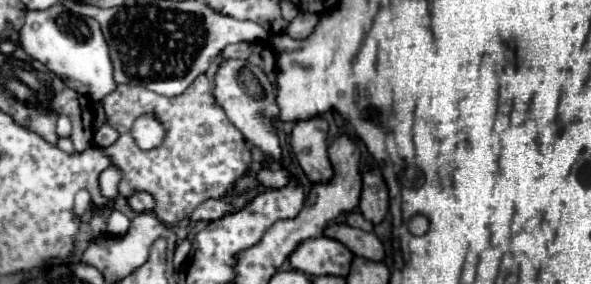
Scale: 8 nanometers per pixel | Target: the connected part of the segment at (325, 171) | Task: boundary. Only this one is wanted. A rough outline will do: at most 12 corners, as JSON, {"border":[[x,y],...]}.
{"border":[[324,117],[298,121],[292,151],[310,183],[334,175]]}

